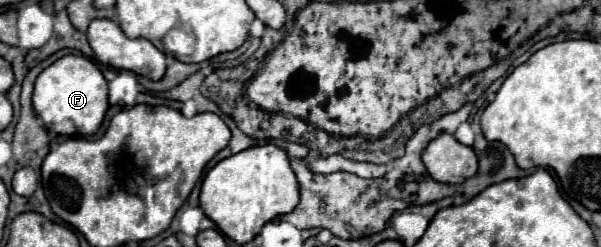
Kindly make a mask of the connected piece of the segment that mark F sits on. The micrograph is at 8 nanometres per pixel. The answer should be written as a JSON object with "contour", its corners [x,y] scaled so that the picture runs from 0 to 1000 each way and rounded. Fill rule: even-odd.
{"contour":[[[108,223],[72,279],[58,320],[55,441],[72,482],[75,514],[95,547],[158,538],[171,498],[178,433],[178,328],[161,263],[138,223]]]}

